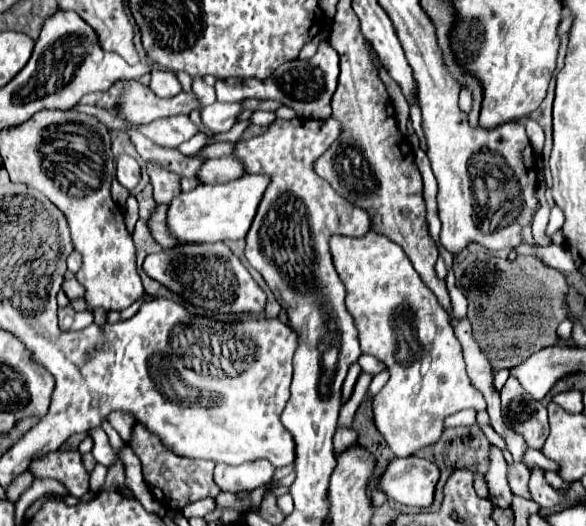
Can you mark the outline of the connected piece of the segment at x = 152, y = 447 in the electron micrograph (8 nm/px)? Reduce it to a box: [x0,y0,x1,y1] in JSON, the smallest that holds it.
[129,422,221,509]

